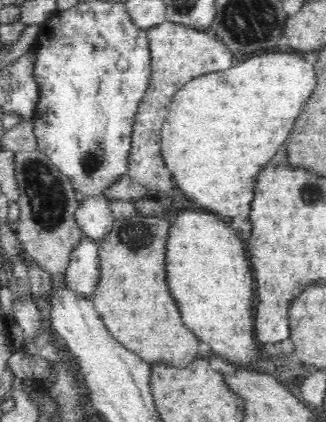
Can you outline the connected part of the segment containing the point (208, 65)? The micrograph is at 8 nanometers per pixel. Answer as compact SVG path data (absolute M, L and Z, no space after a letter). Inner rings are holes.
M165 20L146 31L151 54L151 73L144 97L138 107L131 137L128 174L134 182L149 190L171 194L173 176L162 157L161 130L173 97L191 78L211 71L223 71L231 67L233 55L227 44L206 32L197 31L179 23Z

